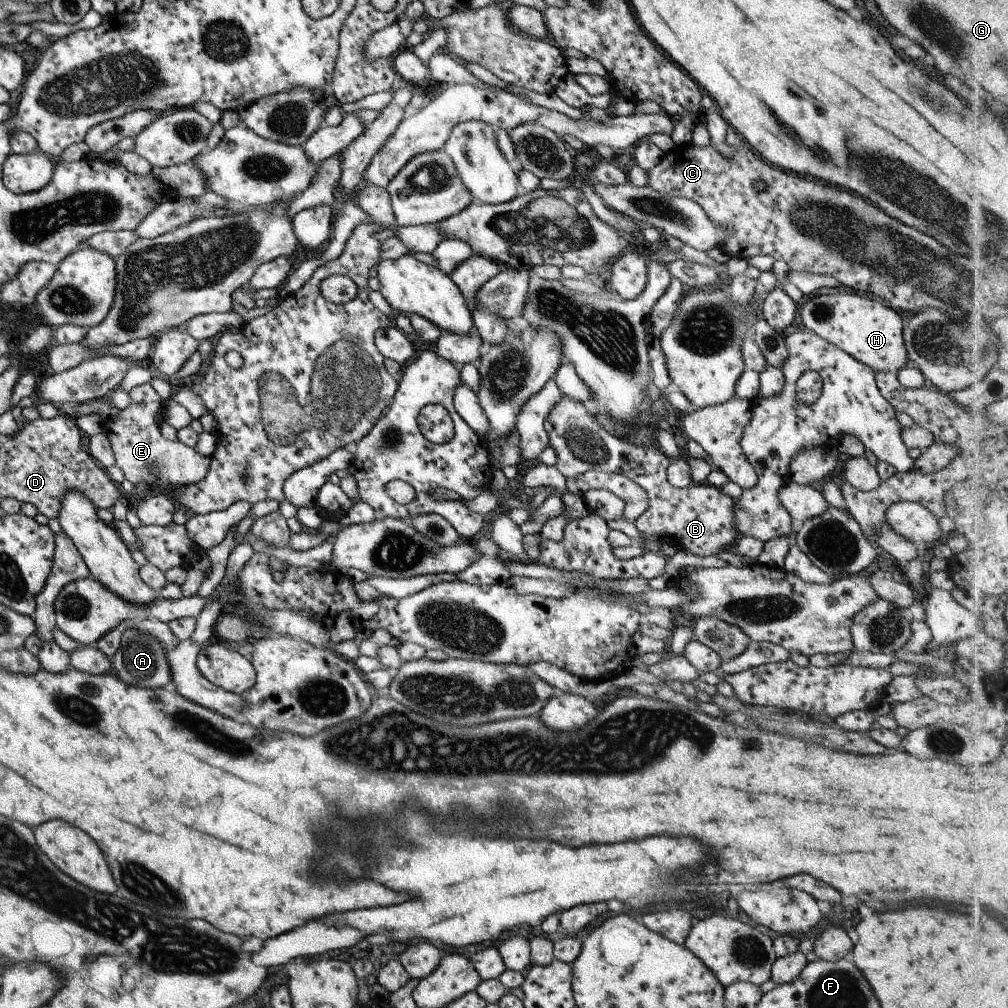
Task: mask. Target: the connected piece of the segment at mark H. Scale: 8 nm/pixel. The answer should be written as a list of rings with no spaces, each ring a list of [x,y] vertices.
[[[841,288],[835,294],[817,294],[809,298],[799,308],[799,320],[811,333],[869,366],[874,372],[896,373],[908,363],[901,318],[897,311],[883,306],[879,300],[871,300],[868,296],[846,292]]]

